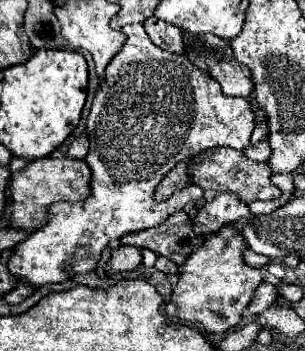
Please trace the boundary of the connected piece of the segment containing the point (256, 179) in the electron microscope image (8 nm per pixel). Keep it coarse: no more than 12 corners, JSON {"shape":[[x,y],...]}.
{"shape":[[236,149],[190,161],[192,185],[210,201],[222,191],[246,205],[280,195],[268,163]]}

